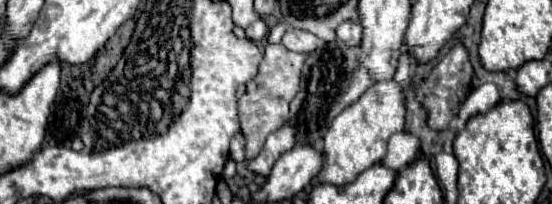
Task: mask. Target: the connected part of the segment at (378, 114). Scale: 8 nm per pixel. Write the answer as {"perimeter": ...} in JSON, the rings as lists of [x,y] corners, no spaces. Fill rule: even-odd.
{"perimeter":[[[391,80],[371,86],[355,104],[347,106],[331,124],[323,138],[323,168],[315,176],[315,182],[329,182],[333,186],[345,186],[357,178],[363,170],[381,162],[387,154],[387,140],[391,134],[401,132],[405,124],[405,90]]]}

